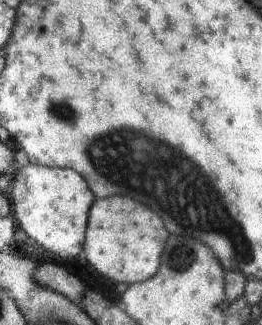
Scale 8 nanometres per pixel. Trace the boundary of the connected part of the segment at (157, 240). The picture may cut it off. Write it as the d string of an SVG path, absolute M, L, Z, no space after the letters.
M129 196L96 198L89 210L88 224L82 256L87 256L99 274L128 286L155 276L169 234L153 210Z

